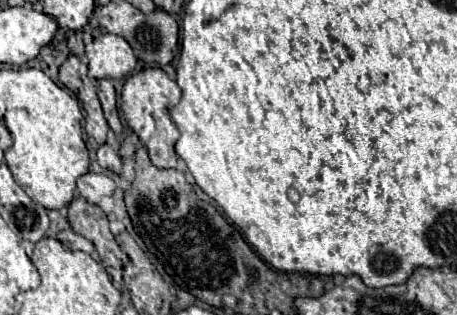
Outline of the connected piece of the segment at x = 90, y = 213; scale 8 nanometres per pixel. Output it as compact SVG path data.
M78 196L68 206L68 222L76 234L94 242L96 252L106 266L122 270L130 262L128 256L116 244L108 228L108 218L100 206L90 204L82 196Z

